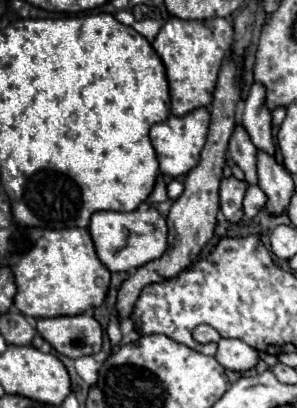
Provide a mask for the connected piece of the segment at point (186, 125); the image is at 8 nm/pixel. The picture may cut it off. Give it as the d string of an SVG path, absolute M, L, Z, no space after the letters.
M196 108L184 116L170 116L168 120L160 122L160 124L154 124L150 128L150 140L152 140L152 146L156 150L156 156L158 156L158 162L160 162L160 170L168 176L182 176L182 174L188 174L196 164L198 164L198 158L200 158L200 150L206 142L206 132L208 132L208 120L210 120L210 114L206 108Z

